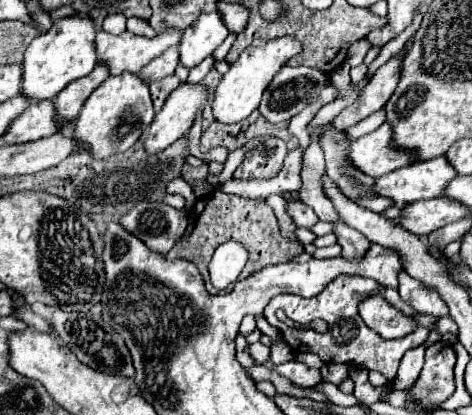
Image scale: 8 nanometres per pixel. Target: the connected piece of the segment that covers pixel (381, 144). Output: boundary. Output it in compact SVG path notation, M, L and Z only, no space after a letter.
M387 122L381 124L375 132L351 142L347 158L353 166L357 166L357 170L369 174L371 178L379 178L389 170L415 162L413 152L391 146L391 126Z

